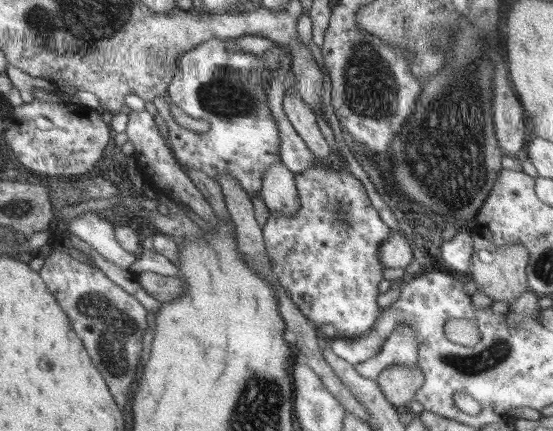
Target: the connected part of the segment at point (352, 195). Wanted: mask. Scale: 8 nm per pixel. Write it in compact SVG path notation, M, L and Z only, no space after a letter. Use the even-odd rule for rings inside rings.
M316 158L311 168L298 172L294 179L300 196L299 210L294 215L269 212L270 216L262 227L271 270L294 304L315 326L323 328L326 324L332 324L338 330L335 337L360 338L375 326L384 309L377 302L380 295L378 285L384 279L384 264L378 259L378 248L390 238L392 232L380 220L378 210L372 208L362 182L348 170L328 168L324 160Z

